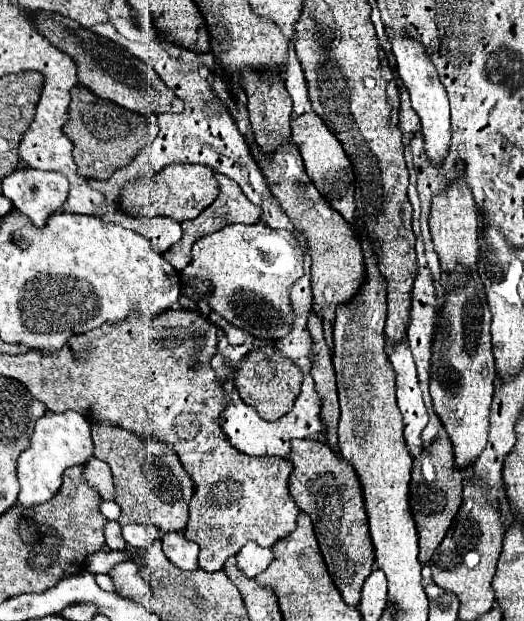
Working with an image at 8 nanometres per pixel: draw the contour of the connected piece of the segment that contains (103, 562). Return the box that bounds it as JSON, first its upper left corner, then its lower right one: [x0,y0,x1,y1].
[86,550,129,574]

